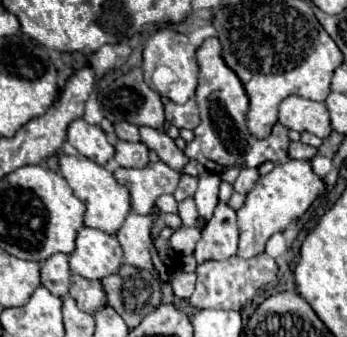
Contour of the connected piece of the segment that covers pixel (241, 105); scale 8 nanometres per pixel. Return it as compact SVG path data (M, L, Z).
M206 38L202 46L196 50L196 64L198 64L198 88L196 88L196 102L200 108L200 124L194 128L194 140L186 144L184 154L190 160L200 162L206 170L214 174L226 172L232 164L240 162L242 166L260 166L268 160L272 162L286 162L288 154L286 148L288 128L282 124L274 124L274 130L268 138L256 140L246 128L246 110L248 110L248 96L244 86L240 84L238 76L224 64L220 58L220 42L216 38Z

